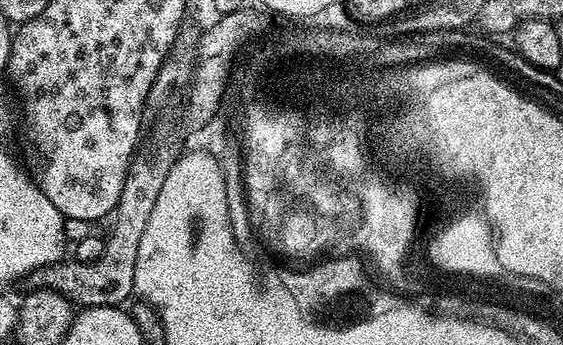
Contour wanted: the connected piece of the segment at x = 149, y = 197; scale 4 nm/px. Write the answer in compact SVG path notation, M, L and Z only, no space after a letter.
M176 131L156 134L152 141L146 144L133 155L126 170L126 178L122 182L122 194L118 198L114 213L116 225L112 228L112 240L110 236L110 255L99 256L89 264L61 262L38 268L26 278L29 289L49 288L62 294L81 309L120 306L125 303L123 300L128 295L130 297L133 295L134 266L138 262L138 242L142 242L142 233L146 230L146 222L150 222L150 210L154 210L154 202L158 202L162 182L166 182L166 174L178 158L177 149L181 147L181 133Z

